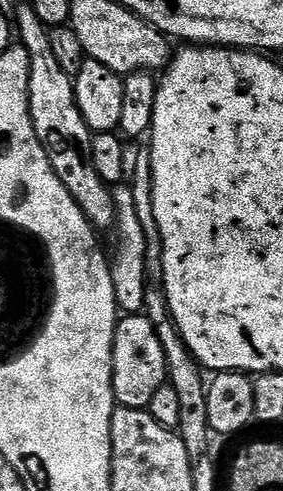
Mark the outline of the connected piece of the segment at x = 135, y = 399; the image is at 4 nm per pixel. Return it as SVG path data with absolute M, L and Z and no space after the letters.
M123 315L118 318L113 335L113 379L111 386L119 405L130 409L150 410L153 395L168 384L165 350L157 339L153 323L145 315Z

